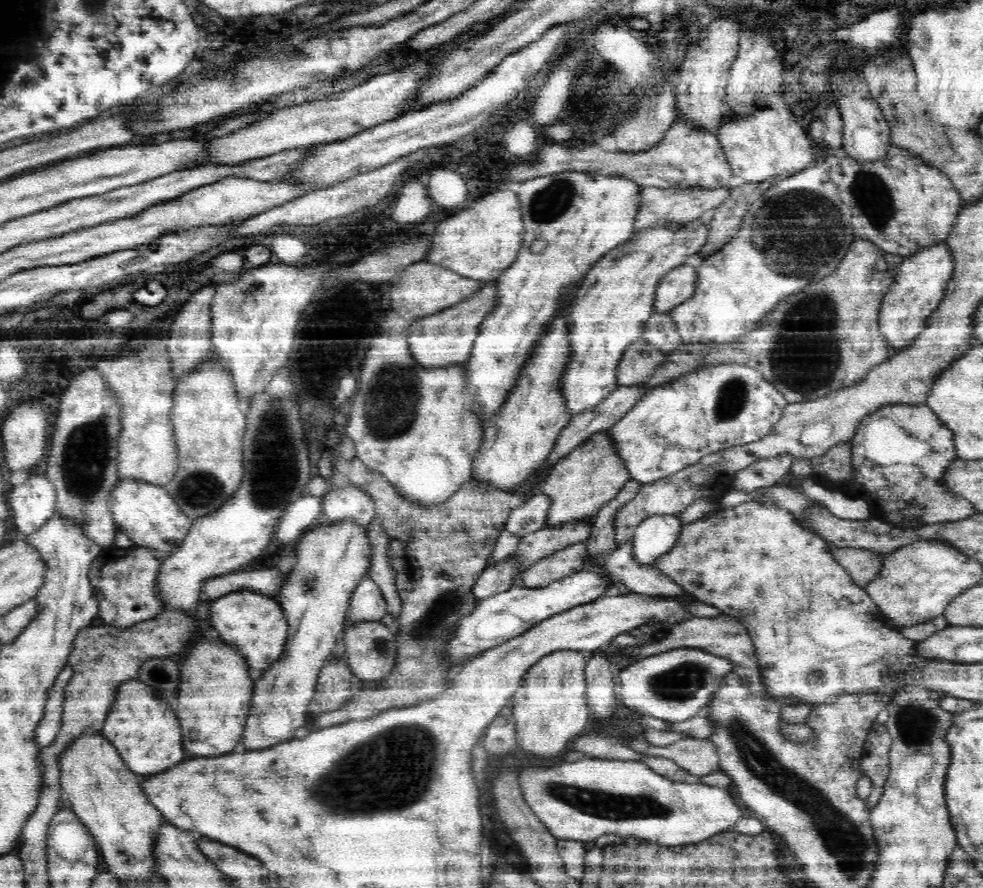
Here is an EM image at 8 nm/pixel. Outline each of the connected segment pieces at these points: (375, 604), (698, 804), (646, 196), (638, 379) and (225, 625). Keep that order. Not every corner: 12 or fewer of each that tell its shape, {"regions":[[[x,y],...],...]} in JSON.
{"regions":[[[366,576],[350,598],[346,624],[387,614],[380,588]],[[641,761],[519,771],[559,840],[702,843],[744,816],[728,792]],[[732,186],[641,188],[633,233],[686,225],[725,202]],[[642,337],[623,352],[619,387],[640,385],[668,354]],[[248,589],[211,603],[211,626],[266,672],[288,623],[274,598]]]}

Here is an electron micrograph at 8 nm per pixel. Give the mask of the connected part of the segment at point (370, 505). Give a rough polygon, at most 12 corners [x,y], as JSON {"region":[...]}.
{"region":[[355,484],[322,500],[329,522],[353,520],[370,531],[374,501]]}

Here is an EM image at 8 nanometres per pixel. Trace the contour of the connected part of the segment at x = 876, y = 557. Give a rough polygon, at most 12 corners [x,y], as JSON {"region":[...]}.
{"region":[[836,547],[834,561],[849,570],[862,588],[882,573],[886,554],[856,547]]}

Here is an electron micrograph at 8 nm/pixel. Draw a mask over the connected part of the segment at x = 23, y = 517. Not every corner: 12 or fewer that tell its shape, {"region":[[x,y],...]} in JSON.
{"region":[[32,475],[7,500],[11,524],[28,536],[56,508],[54,485]]}

